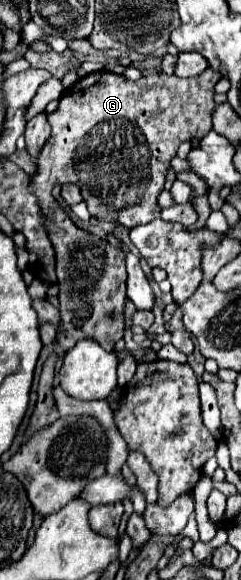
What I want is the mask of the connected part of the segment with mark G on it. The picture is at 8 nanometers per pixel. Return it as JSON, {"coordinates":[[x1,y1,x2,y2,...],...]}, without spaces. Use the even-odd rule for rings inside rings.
{"coordinates":[[99,71,79,79,65,91,57,111,47,117,51,137,39,155,39,177,47,177,47,185,51,185,51,181,77,183,89,213,97,219,105,219,127,229,157,219,161,213,157,195,163,191,165,173,177,147,183,141,205,137,211,131,211,115,217,107,213,101,213,89,221,77,223,75,219,71,203,71,201,75,187,79,153,73,143,75,139,81,127,81,123,75],[141,133,147,141,149,153,141,153]]}

